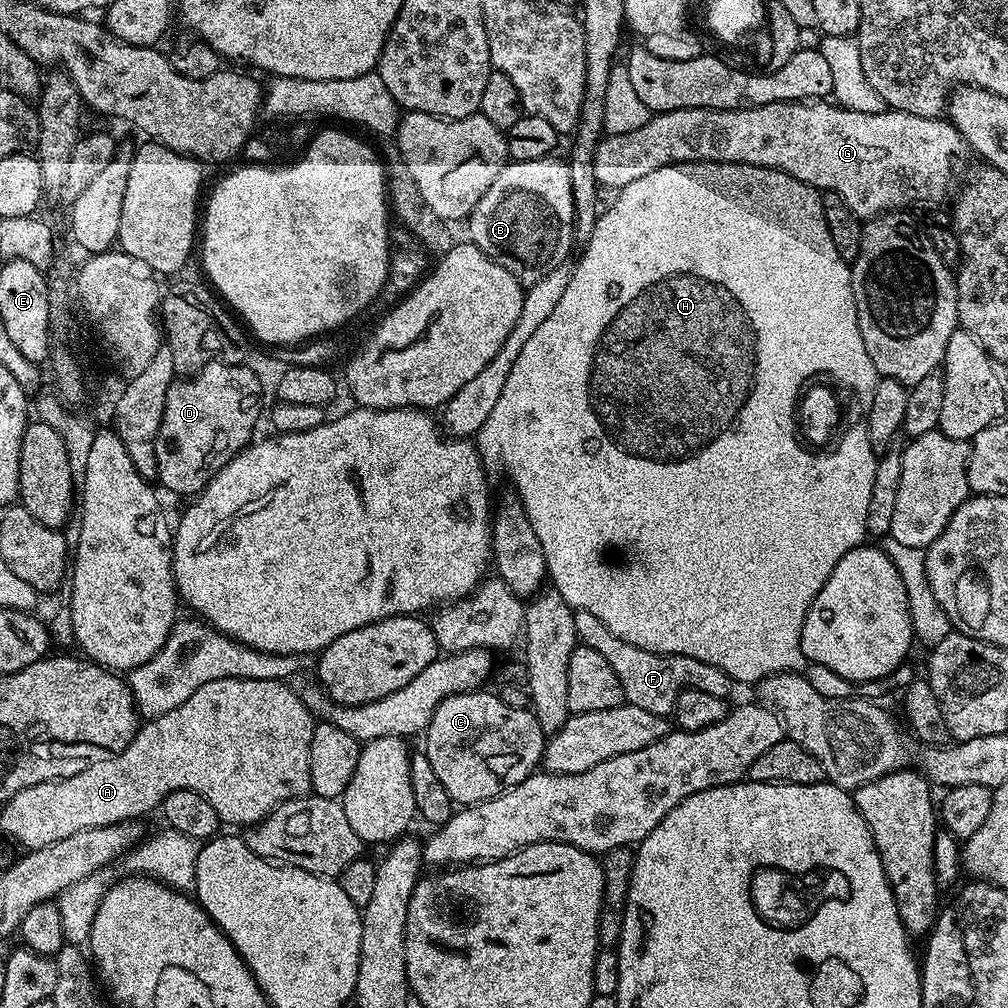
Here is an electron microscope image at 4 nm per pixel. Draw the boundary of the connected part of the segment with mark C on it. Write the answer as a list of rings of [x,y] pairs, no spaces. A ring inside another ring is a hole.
[[[484,691],[447,696],[434,710],[422,736],[422,751],[428,756],[438,781],[442,782],[449,798],[460,806],[477,804],[502,794],[507,788],[516,788],[518,782],[537,771],[544,755],[546,737],[531,711],[528,708],[506,706],[506,702],[502,702],[495,691]]]

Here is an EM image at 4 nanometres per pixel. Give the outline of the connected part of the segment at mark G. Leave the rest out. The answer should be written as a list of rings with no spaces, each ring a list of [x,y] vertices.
[[[774,102],[773,104],[767,104],[766,106],[754,106],[753,108],[687,108],[686,110],[670,110],[669,112],[658,112],[649,115],[646,126],[639,126],[638,130],[632,130],[630,133],[614,134],[613,136],[605,135],[603,139],[601,139],[599,146],[596,148],[596,153],[592,159],[592,165],[594,166],[594,174],[596,175],[597,185],[599,185],[601,189],[612,188],[611,190],[619,190],[621,188],[625,188],[626,186],[630,186],[630,182],[634,182],[638,178],[643,178],[645,174],[650,174],[653,170],[658,170],[662,166],[670,166],[671,164],[698,164],[703,162],[705,164],[749,164],[750,166],[758,166],[759,168],[773,168],[774,170],[785,172],[794,178],[798,178],[802,181],[802,183],[808,185],[810,188],[827,190],[834,193],[836,196],[840,196],[846,207],[849,208],[849,210],[851,210],[858,218],[871,218],[873,216],[883,216],[885,212],[891,212],[893,210],[911,209],[911,204],[924,203],[932,204],[928,206],[939,205],[936,203],[938,203],[948,191],[950,191],[949,193],[953,191],[952,175],[956,172],[956,156],[962,155],[963,152],[966,152],[964,139],[961,138],[960,132],[954,125],[952,125],[951,120],[947,118],[922,118],[918,114],[906,114],[905,112],[893,112],[891,110],[885,110],[880,113],[858,113],[857,110],[843,108],[836,102]]]

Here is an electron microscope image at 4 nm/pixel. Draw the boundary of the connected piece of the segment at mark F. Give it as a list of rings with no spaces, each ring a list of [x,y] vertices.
[[[576,612],[574,630],[583,647],[598,650],[598,654],[606,658],[622,686],[625,701],[639,706],[641,710],[650,710],[650,714],[671,717],[678,694],[687,688],[702,690],[723,700],[731,697],[734,681],[718,670],[718,666],[710,666],[710,662],[698,662],[698,658],[686,658],[682,654],[654,654],[650,650],[638,650],[638,646],[630,646],[630,642],[622,642],[622,638],[610,634],[610,630],[606,630],[606,626],[602,626],[602,622],[589,612]]]

